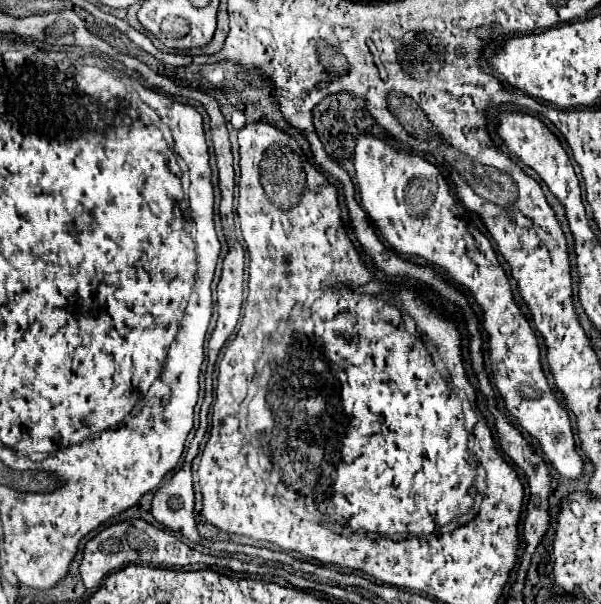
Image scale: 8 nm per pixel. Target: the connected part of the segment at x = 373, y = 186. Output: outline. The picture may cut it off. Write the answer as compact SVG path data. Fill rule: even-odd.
M368 134L358 136L354 168L356 168L356 182L360 186L362 210L370 216L370 220L380 230L384 240L392 246L392 250L396 250L398 254L404 254L404 256L418 256L426 264L444 270L458 286L462 286L466 292L470 292L474 296L476 304L480 306L480 310L484 314L482 326L484 326L484 332L488 334L492 382L494 382L498 394L502 396L506 410L510 412L510 416L514 416L520 422L520 426L526 430L526 434L530 438L538 440L546 462L560 476L578 478L582 474L584 466L582 466L582 458L578 456L576 446L574 446L570 416L568 416L568 410L556 400L552 388L546 382L546 376L540 366L540 348L538 348L536 336L534 336L528 320L520 314L520 308L512 296L506 272L500 266L492 246L484 244L484 258L488 260L488 264L476 264L470 260L470 256L466 252L466 242L464 242L464 234L466 234L466 226L468 226L466 224L466 208L460 202L456 202L456 198L450 194L450 186L444 180L444 176L440 174L440 170L432 162L418 158L414 154L408 154L408 152L396 150L388 142L378 140L374 136L368 136Z

